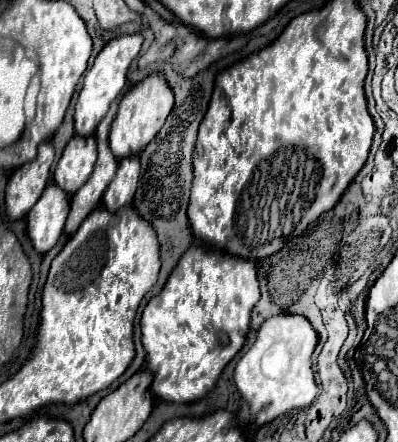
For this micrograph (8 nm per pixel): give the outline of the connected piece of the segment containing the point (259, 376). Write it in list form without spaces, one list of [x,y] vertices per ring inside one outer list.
[[[303,315],[269,317],[257,331],[257,341],[235,367],[235,385],[241,397],[251,405],[257,425],[269,423],[291,409],[309,407],[313,403],[319,393],[311,367],[315,347],[317,333]]]

